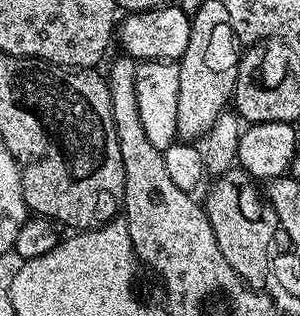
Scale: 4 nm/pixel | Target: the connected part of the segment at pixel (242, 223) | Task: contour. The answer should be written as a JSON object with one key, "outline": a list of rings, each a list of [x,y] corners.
{"outline":[[[231,168],[211,182],[205,208],[217,247],[221,247],[221,255],[225,255],[229,267],[233,267],[247,285],[262,290],[273,273],[271,248],[275,245],[275,232],[278,234],[281,229],[277,211],[261,192],[255,178],[241,168]]]}

